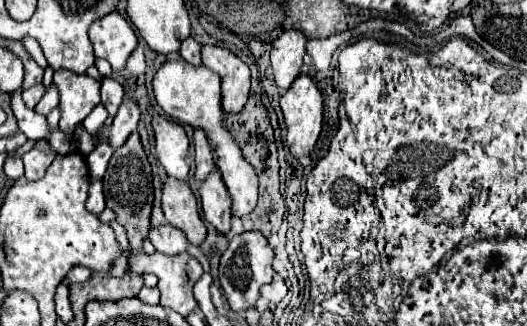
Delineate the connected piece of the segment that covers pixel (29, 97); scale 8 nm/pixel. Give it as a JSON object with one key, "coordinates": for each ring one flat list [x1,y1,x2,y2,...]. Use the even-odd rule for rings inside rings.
{"coordinates":[[37,84,37,86,29,88,29,90,23,90,21,96,23,96,23,102,25,102,27,108,35,108,37,102,43,98,43,94,45,94,45,86,43,84]]}

